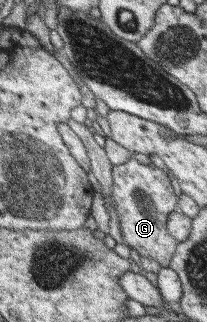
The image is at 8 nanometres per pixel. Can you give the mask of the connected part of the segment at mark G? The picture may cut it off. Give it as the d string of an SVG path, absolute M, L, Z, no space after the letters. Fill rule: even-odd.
M133 158L121 165L113 165L113 180L112 195L116 201L114 206L124 245L128 245L142 256L152 257L162 267L169 267L174 253L178 253L178 246L181 244L170 235L170 232L167 232L168 228L166 228L170 213L180 208L180 198L174 191L177 181L168 172L154 167L154 164L140 164ZM147 196L150 200L145 200L144 197ZM150 201L153 205L151 208Z

